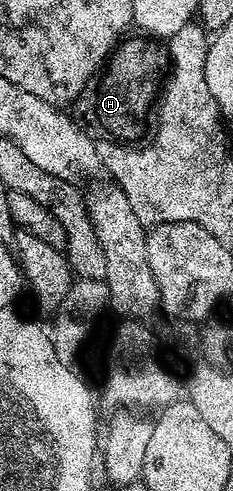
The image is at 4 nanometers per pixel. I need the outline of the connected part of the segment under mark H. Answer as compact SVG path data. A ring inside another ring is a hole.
M128 35L117 44L112 50L107 61L82 87L78 99L70 106L70 116L76 125L93 141L112 141L115 143L136 143L139 137L147 138L154 125L154 110L158 105L158 98L161 96L162 86L166 81L166 74L170 69L170 58L167 48L159 40L148 35L132 37Z

